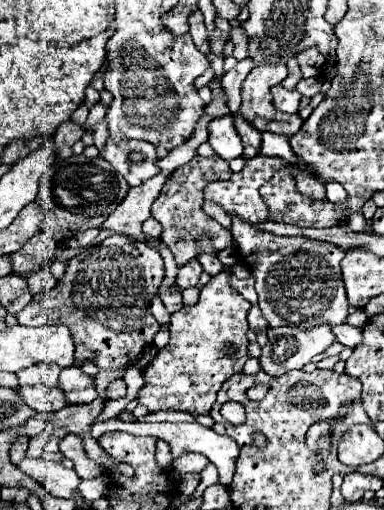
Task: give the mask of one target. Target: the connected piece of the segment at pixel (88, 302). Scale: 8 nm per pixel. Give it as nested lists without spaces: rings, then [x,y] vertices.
[[[113,234],[105,238],[101,244],[89,246],[75,258],[67,260],[63,278],[51,290],[35,296],[33,302],[17,314],[17,322],[21,326],[65,324],[75,340],[75,364],[91,360],[101,370],[121,370],[135,364],[143,354],[143,350],[153,344],[153,338],[159,332],[159,324],[153,318],[149,306],[163,278],[165,278],[163,258],[153,246],[149,246],[147,242],[129,240],[127,236]]]

